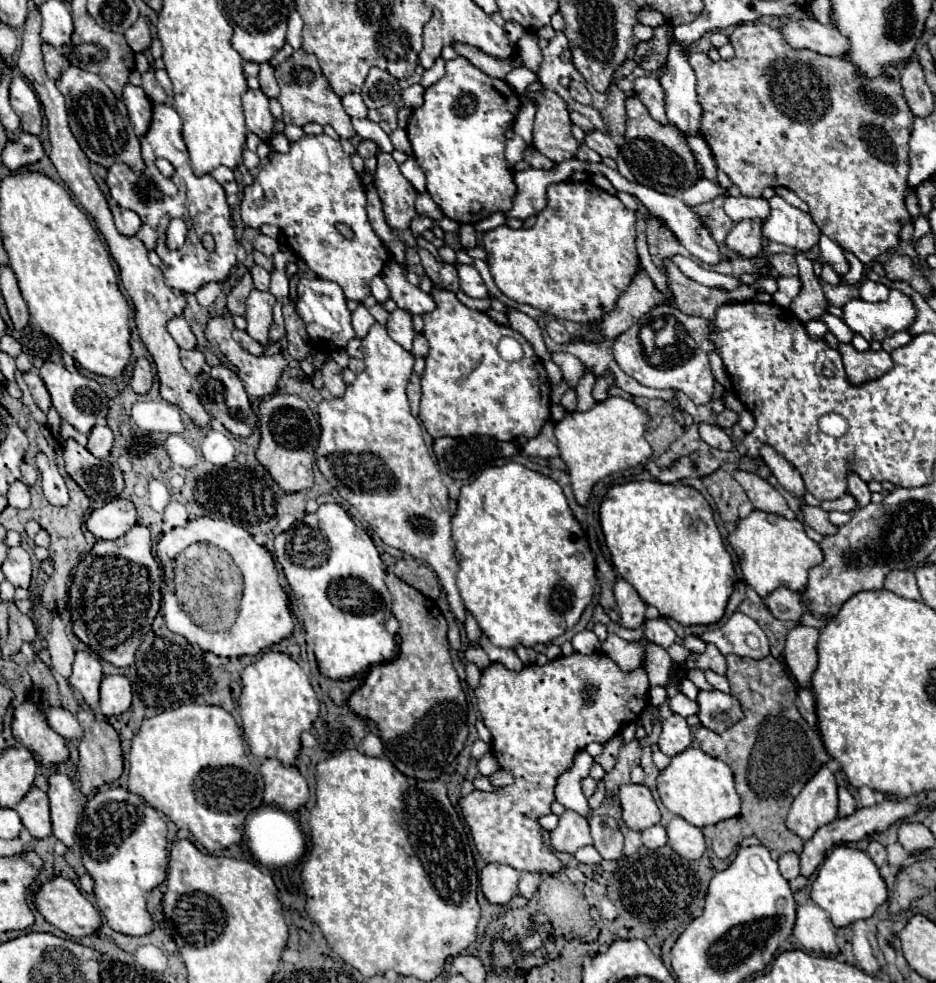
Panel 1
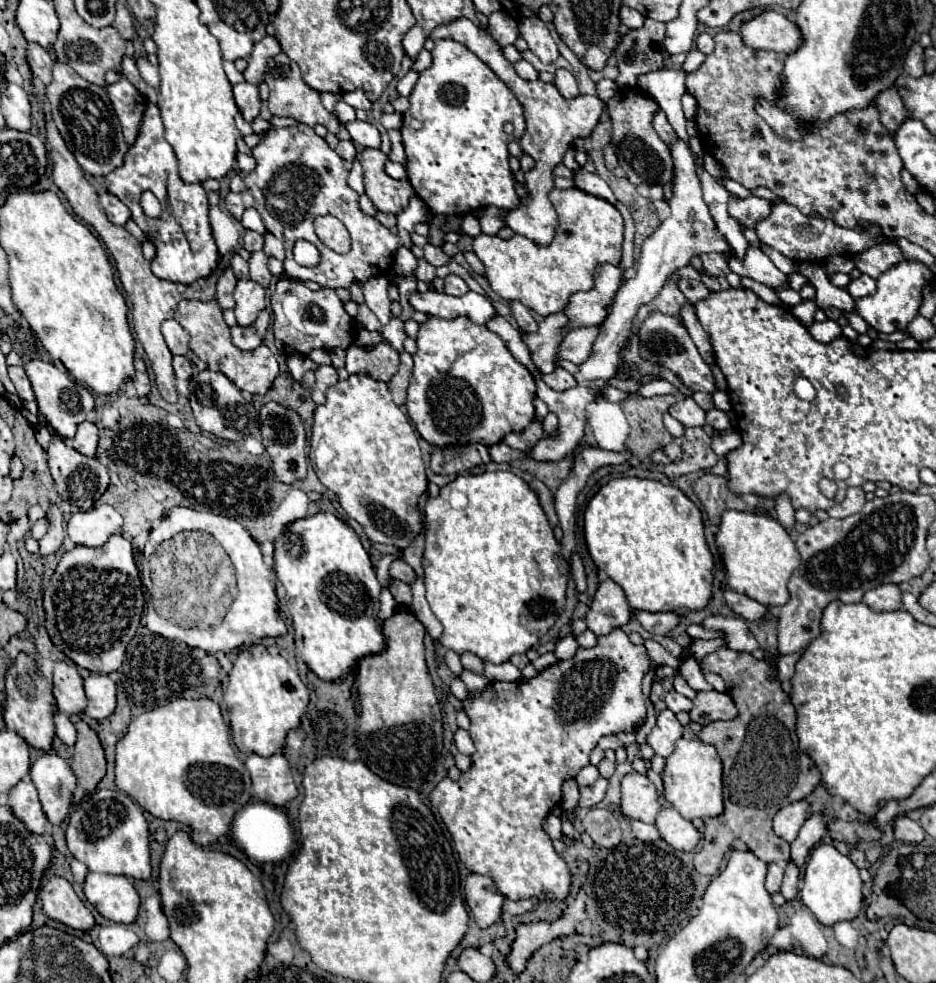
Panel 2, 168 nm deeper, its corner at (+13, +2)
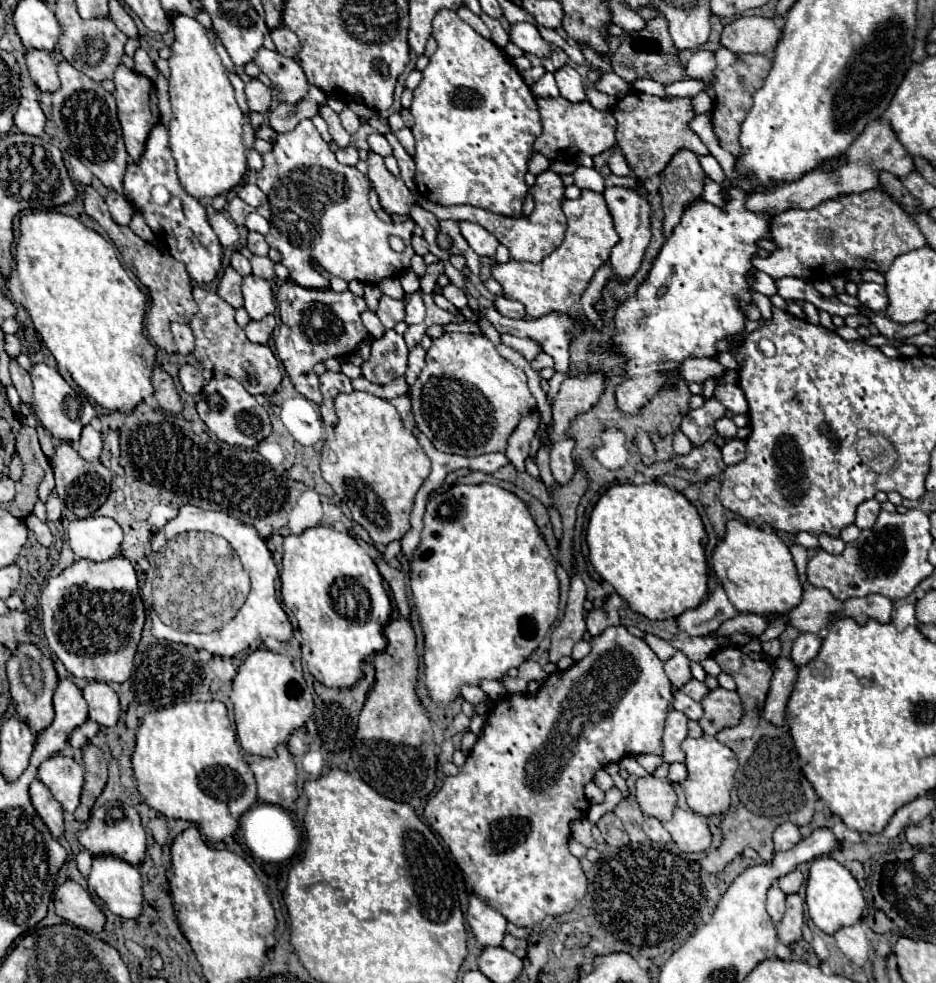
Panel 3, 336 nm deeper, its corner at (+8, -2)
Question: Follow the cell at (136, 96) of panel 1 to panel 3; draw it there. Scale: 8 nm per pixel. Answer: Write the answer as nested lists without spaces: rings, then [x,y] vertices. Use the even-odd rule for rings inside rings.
[[[120,64],[116,74],[114,74],[114,84],[116,84],[116,90],[112,92],[112,96],[116,98],[116,104],[118,104],[118,120],[120,120],[120,126],[122,126],[124,144],[126,144],[130,158],[134,162],[140,162],[140,156],[142,156],[144,146],[146,146],[146,138],[148,138],[150,130],[160,120],[158,118],[160,114],[158,114],[158,98],[156,98],[154,82],[148,76],[138,74],[138,72],[126,68],[124,64]]]

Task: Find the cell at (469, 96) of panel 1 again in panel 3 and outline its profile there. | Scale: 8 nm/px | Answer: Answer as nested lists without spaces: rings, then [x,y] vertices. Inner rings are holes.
[[[440,10],[432,20],[432,36],[438,48],[422,70],[422,82],[414,90],[410,106],[414,116],[412,134],[416,138],[418,192],[422,198],[442,206],[468,204],[502,216],[520,216],[530,190],[524,182],[528,158],[532,156],[534,140],[542,134],[536,100],[512,60],[506,60],[504,52],[492,40],[476,34],[456,12]]]

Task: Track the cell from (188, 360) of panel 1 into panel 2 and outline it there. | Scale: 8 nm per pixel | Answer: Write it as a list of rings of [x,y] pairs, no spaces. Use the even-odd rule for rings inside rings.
[[[173,356],[173,370],[175,370],[175,376],[179,380],[189,380],[193,374],[191,362],[185,356]]]

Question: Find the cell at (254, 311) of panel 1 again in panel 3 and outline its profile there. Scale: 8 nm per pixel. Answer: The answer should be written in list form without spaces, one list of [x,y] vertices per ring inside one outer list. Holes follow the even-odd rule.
[[[254,274],[244,276],[242,292],[244,292],[244,308],[248,310],[252,320],[262,320],[264,316],[274,312],[274,308],[276,308],[274,294],[272,294],[268,280],[258,278]]]

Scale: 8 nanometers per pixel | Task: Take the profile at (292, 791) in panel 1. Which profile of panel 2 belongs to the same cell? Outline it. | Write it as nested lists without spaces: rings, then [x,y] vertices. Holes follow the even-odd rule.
[[[281,752],[269,758],[249,754],[245,766],[251,774],[253,800],[273,806],[285,806],[297,796],[297,786],[293,782],[289,764]]]

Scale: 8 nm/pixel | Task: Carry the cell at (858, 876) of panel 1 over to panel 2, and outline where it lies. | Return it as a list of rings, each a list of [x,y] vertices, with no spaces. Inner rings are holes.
[[[821,844],[809,856],[799,898],[823,926],[833,926],[841,920],[853,920],[863,906],[863,882],[859,878],[859,868],[835,846]]]

